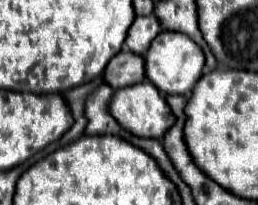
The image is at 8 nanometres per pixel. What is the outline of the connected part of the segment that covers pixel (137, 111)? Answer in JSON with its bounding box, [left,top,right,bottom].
[108,80,174,140]

